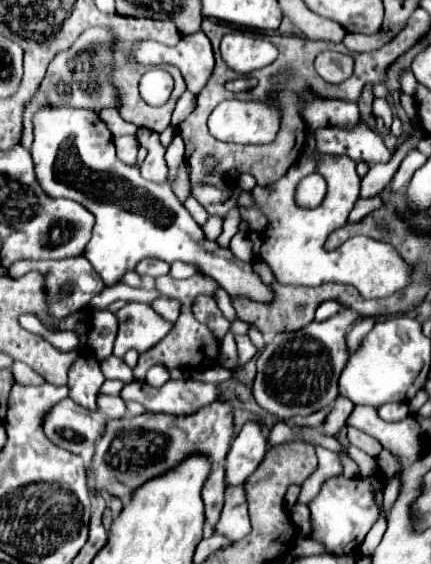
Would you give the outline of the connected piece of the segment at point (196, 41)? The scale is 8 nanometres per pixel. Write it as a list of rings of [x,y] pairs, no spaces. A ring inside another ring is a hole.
[[[194,32],[192,36],[190,34],[182,36],[176,46],[164,46],[152,40],[136,42],[132,48],[132,56],[140,64],[154,64],[154,66],[158,66],[160,60],[166,60],[166,64],[172,64],[182,72],[188,90],[198,94],[212,74],[214,56],[210,40],[204,32]],[[142,44],[144,44],[144,54],[138,54]]]

